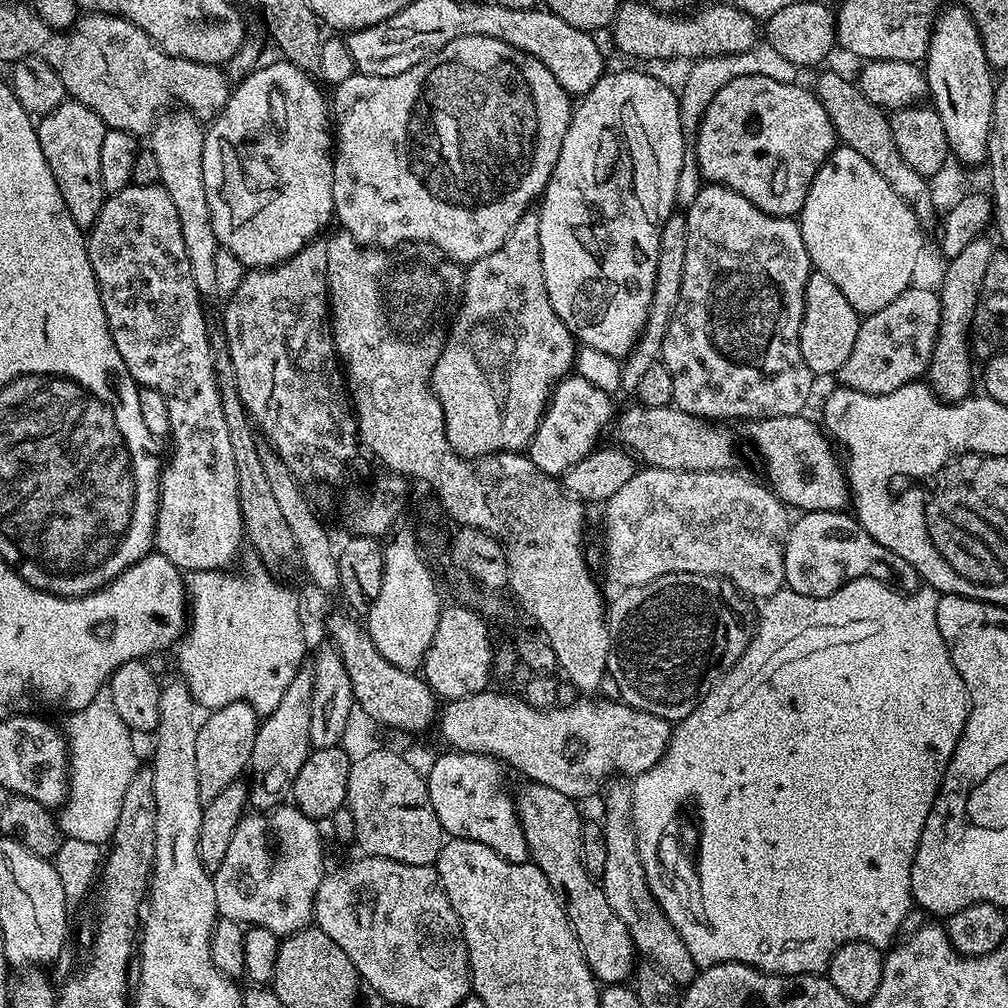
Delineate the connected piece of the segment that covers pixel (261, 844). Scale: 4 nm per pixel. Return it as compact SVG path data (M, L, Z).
M281 806L273 812L245 815L226 846L226 858L212 877L217 913L223 919L236 920L241 926L255 926L273 932L275 936L291 936L313 923L316 891L326 875L324 844L320 841L321 825L294 806Z

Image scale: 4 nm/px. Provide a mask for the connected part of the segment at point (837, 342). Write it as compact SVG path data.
M815 270L809 272L806 290L804 291L804 313L800 327L800 349L802 362L811 370L813 377L835 377L839 373L842 362L850 358L850 350L854 350L854 341L858 339L861 313L846 302L842 290L834 286L831 278Z

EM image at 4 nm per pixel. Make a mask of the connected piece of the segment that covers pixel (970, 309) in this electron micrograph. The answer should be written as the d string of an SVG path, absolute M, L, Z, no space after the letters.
M983 236L970 242L961 254L947 261L947 268L942 276L938 295L940 298L939 336L935 340L934 352L928 363L926 380L929 388L940 400L948 403L959 403L967 399L973 391L971 354L971 325L974 310L977 308L982 281L986 276L986 266L995 250L994 245Z

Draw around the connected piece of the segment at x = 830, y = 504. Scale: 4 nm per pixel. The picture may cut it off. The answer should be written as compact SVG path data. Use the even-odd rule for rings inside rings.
M801 414L747 421L748 440L764 463L763 479L776 497L789 509L797 508L797 513L843 512L850 504L845 465L817 421L815 424L806 417Z

